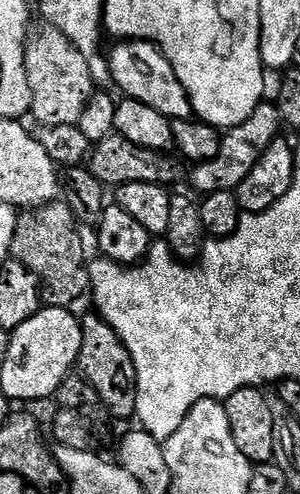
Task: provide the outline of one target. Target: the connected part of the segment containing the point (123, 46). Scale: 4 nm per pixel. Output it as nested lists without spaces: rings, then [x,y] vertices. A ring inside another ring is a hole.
[[[119,40],[114,45],[109,50],[111,79],[119,86],[120,95],[141,100],[141,104],[149,104],[149,108],[172,120],[192,117],[191,101],[185,88],[181,88],[181,80],[177,80],[177,72],[173,72],[173,64],[154,42]]]

